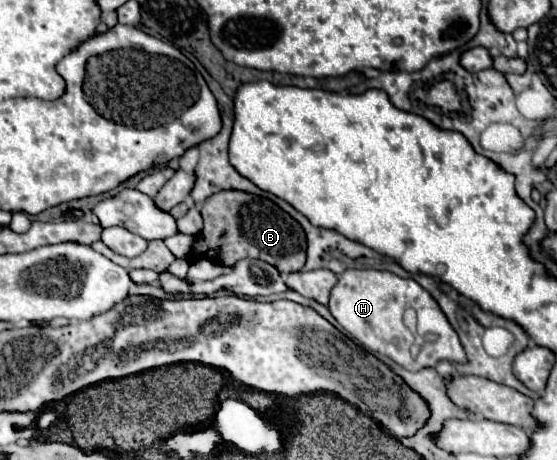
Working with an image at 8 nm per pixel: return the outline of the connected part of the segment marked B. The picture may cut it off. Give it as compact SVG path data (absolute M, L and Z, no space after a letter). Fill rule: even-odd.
M220 191L202 205L204 229L196 239L194 255L204 257L210 247L220 247L218 263L234 265L240 259L262 259L280 273L300 271L306 263L306 235L296 219L266 197L244 191Z

